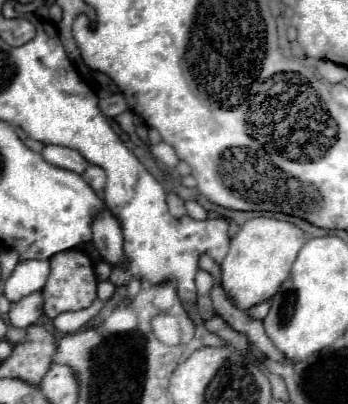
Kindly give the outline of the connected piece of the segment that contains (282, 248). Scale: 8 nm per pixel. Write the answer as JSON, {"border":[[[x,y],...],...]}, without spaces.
{"border":[[[274,218],[248,220],[230,242],[226,258],[220,262],[222,288],[226,296],[240,308],[248,310],[272,298],[280,284],[288,278],[298,250],[304,246],[306,236],[290,222],[276,222]]]}

